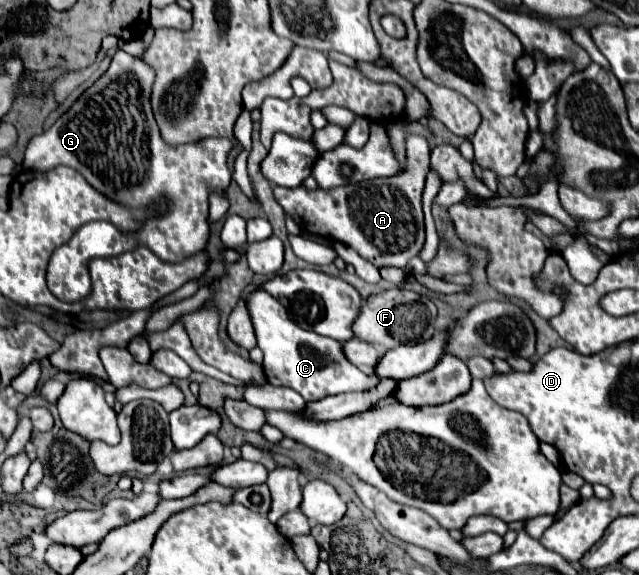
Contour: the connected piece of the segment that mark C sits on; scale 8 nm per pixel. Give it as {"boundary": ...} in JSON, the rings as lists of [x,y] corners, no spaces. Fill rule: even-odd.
{"boundary":[[[257,290],[247,298],[249,314],[255,322],[255,334],[259,348],[263,350],[263,370],[265,378],[273,386],[287,386],[299,392],[307,402],[321,400],[325,396],[341,394],[341,392],[363,392],[373,388],[379,378],[371,378],[363,374],[357,366],[353,366],[345,354],[343,344],[333,338],[319,336],[315,332],[303,330],[297,326],[283,304],[279,304],[269,292]]]}

